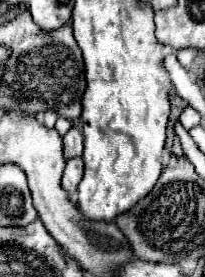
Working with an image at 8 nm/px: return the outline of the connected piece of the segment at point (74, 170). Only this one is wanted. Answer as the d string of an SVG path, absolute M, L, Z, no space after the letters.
M81 158L67 160L67 166L65 166L65 172L63 172L63 180L61 180L63 190L73 194L77 190L77 184L81 182L81 178L83 178L83 160Z

